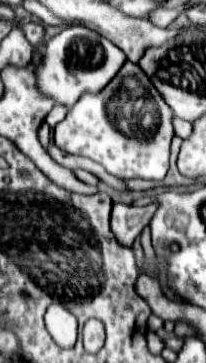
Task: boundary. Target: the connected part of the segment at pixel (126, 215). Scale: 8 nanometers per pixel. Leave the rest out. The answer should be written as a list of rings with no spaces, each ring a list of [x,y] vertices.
[[[116,203],[112,209],[112,233],[118,239],[120,245],[130,247],[132,241],[142,233],[142,229],[152,219],[154,211],[158,209],[158,203],[150,203],[146,207],[134,207]]]

